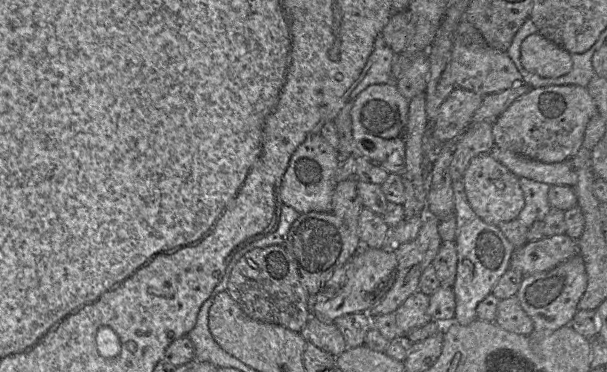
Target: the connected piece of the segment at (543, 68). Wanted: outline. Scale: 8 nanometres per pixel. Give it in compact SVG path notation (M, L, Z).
M538 32L522 41L520 61L528 72L540 77L559 77L572 67L571 53Z

